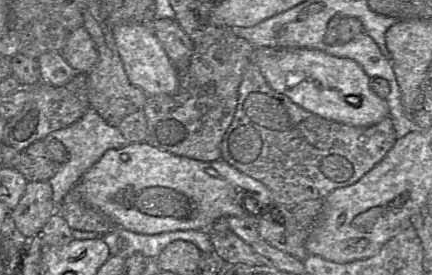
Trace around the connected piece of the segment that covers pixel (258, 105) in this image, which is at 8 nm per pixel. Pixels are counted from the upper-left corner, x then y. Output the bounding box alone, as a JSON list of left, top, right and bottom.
[220,62,396,206]

